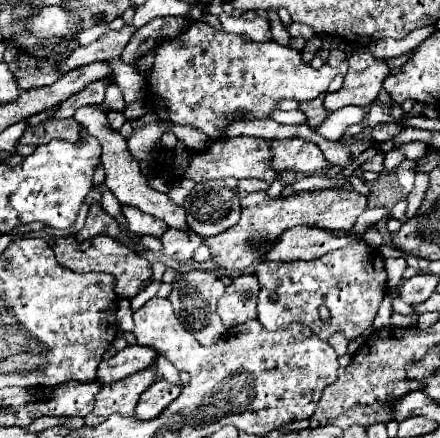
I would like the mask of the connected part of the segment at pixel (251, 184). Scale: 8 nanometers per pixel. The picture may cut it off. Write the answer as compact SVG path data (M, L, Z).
M242 179L240 183L238 183L238 193L240 193L240 197L244 197L244 195L248 195L248 193L254 193L254 191L266 191L270 185L268 185L268 181L258 181L258 179Z

